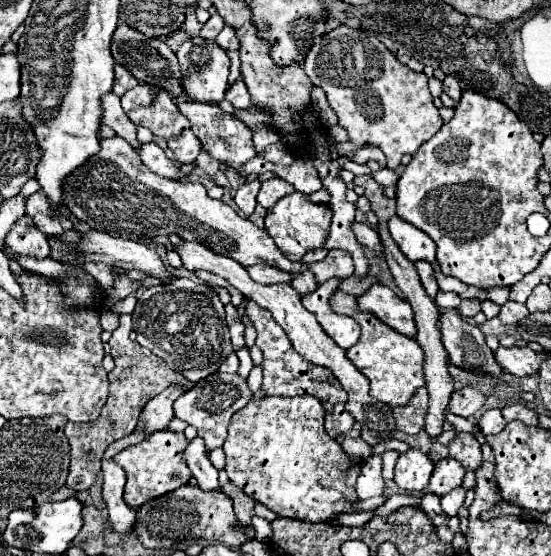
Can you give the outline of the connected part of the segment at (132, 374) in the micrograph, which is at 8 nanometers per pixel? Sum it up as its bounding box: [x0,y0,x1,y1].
[64,315,186,491]

